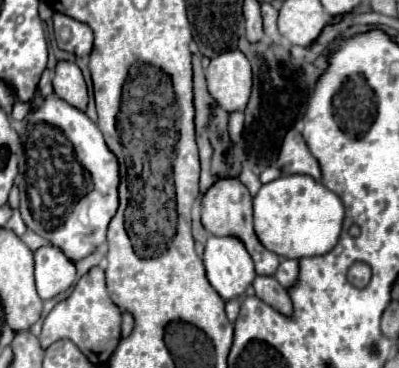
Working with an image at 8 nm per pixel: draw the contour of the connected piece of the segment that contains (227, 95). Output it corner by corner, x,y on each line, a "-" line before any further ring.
223,52
211,60
205,76
209,94
223,110
245,110
251,96
251,64
243,52

